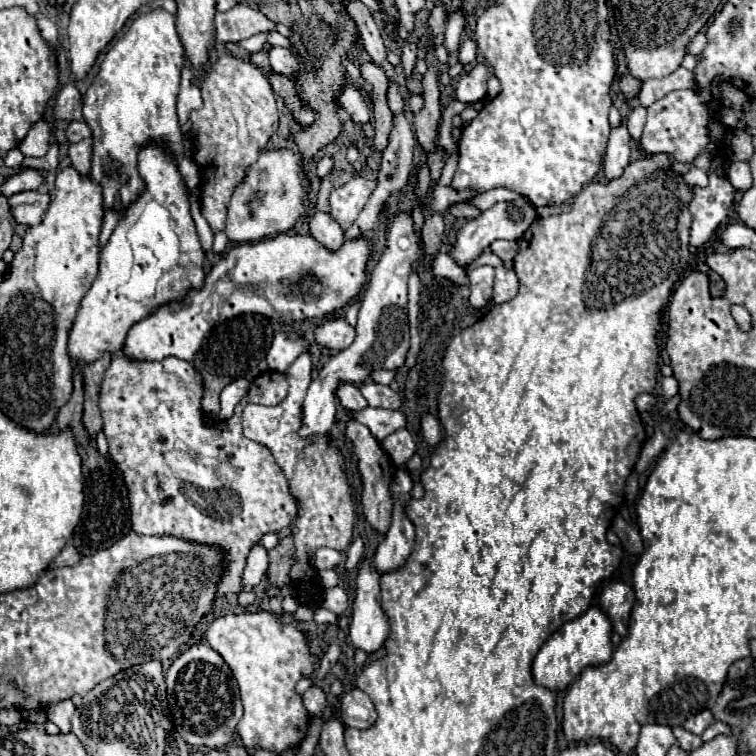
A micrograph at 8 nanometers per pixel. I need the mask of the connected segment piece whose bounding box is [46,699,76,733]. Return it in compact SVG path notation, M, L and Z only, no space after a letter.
M68 699L68 701L62 701L62 703L58 703L58 705L48 707L48 709L46 709L46 717L48 717L48 721L56 723L62 733L68 733L68 731L72 729L72 727L70 727L70 717L72 717L74 711L76 711L76 707L74 707L74 703Z

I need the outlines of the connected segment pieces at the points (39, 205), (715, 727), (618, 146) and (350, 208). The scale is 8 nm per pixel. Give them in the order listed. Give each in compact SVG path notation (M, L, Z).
M22 191L8 199L10 215L20 225L38 225L44 219L44 213L50 205L50 195L42 195L38 191Z
M716 721L716 723L712 723L712 725L702 733L702 741L710 741L714 739L716 735L720 735L720 733L730 733L730 727L728 727L726 723Z
M622 123L610 131L608 149L604 155L604 173L606 179L620 177L624 167L630 163L630 149L632 149L632 137L628 133L628 127Z
M356 175L344 187L332 191L330 215L342 225L342 229L348 229L352 225L352 221L358 217L358 213L362 211L374 189L376 189L374 181Z

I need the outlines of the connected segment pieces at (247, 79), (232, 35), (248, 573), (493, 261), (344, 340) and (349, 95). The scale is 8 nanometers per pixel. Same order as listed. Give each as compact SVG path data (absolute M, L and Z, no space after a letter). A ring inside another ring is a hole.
M230 53L222 55L202 81L204 107L190 113L194 129L194 163L202 175L202 215L212 231L224 231L226 209L236 185L242 183L246 169L258 159L272 133L278 129L276 99L268 77L244 59Z
M236 5L226 13L216 15L216 39L222 43L238 43L260 31L280 31L290 37L291 31L284 25L274 25L266 15L246 5Z
M254 545L242 571L242 591L254 591L262 581L262 577L266 575L266 569L268 569L268 551L262 549L262 545Z
M486 249L476 261L472 261L468 267L466 267L465 272L466 275L469 276L470 271L472 269L476 269L476 267L480 267L480 265L492 265L492 267L498 267L498 265L506 265L508 269L512 269L512 263L502 263L502 259L498 259L490 249Z
M342 317L340 319L332 319L322 323L316 331L314 337L318 341L318 345L328 347L328 349L346 349L352 345L354 341L354 327L350 327Z
M350 83L342 89L342 95L338 97L338 105L352 115L354 123L368 123L370 121L370 103L364 99L364 95Z

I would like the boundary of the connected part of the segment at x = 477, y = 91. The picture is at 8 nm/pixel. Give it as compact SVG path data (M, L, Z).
M476 63L466 75L460 77L456 87L456 99L466 99L468 103L476 103L486 97L486 79L488 69L482 63Z

